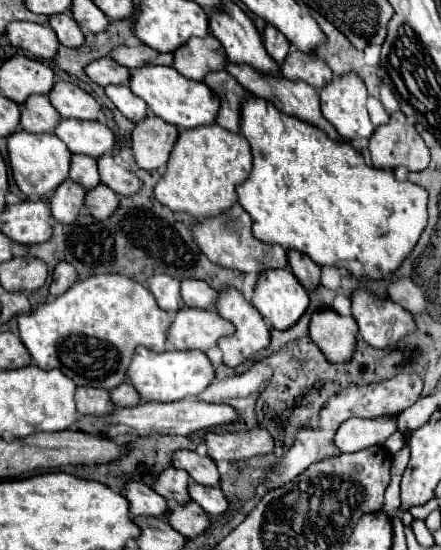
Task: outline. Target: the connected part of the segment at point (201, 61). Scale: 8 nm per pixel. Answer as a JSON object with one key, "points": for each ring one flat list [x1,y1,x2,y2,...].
{"points":[[207,35,203,39,193,37,185,41,181,49,173,51,173,67,185,77,201,81,207,73,225,69,225,57,225,49,213,35]]}

